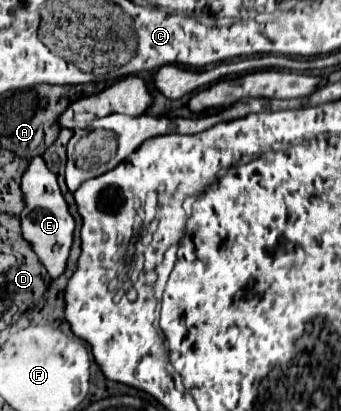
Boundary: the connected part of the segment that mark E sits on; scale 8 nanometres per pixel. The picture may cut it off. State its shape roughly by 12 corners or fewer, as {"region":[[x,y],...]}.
{"region":[[40,156],[22,174],[22,236],[50,278],[66,268],[74,218]]}

